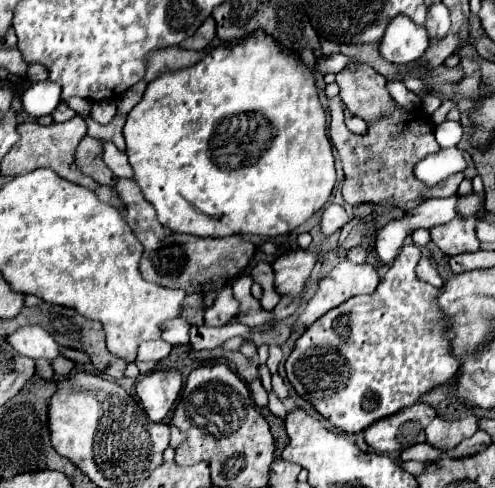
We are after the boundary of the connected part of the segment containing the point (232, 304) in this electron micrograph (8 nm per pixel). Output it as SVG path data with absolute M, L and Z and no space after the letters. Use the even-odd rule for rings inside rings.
M225 286L217 296L213 306L205 312L205 326L225 326L239 312L239 302L235 300L231 286Z

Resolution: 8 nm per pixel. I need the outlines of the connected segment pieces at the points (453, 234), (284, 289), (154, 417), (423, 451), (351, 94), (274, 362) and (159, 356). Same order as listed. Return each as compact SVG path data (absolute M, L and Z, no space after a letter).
M457 216L443 226L431 228L429 234L437 248L447 256L479 250L479 240L475 236L475 218L463 220Z
M297 250L285 252L273 262L275 272L275 292L279 296L299 296L305 288L307 278L317 262L317 252L313 250Z
M151 374L139 380L135 392L151 422L163 422L181 392L181 376Z
M415 444L411 448L405 448L401 452L401 460L419 460L419 462L431 462L435 460L437 456L441 456L443 450L437 450L429 444Z
M353 62L351 66L343 68L335 80L341 88L339 96L353 116L373 122L391 114L395 102L385 88L385 78L369 64Z
M271 345L268 347L268 359L266 365L271 374L275 374L278 369L278 365L283 359L283 353L281 347L278 345Z
M149 340L143 342L139 346L139 354L137 360L141 362L161 362L163 358L167 358L171 352L171 344L167 344L165 340Z

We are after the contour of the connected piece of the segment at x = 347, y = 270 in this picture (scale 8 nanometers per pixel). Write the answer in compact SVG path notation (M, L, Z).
M341 260L321 282L319 282L319 288L315 292L315 296L309 300L305 312L299 316L297 324L293 326L293 330L297 328L307 328L307 324L315 322L317 318L321 318L325 312L329 312L331 308L343 304L345 300L353 298L353 296L359 296L359 294L373 294L375 288L379 286L379 274L377 270L371 266L371 264L351 264L349 260Z

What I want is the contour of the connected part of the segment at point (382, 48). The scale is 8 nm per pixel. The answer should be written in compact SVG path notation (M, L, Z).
M395 16L379 42L379 54L393 64L409 64L419 60L427 50L429 40L423 26L417 26L409 16Z

